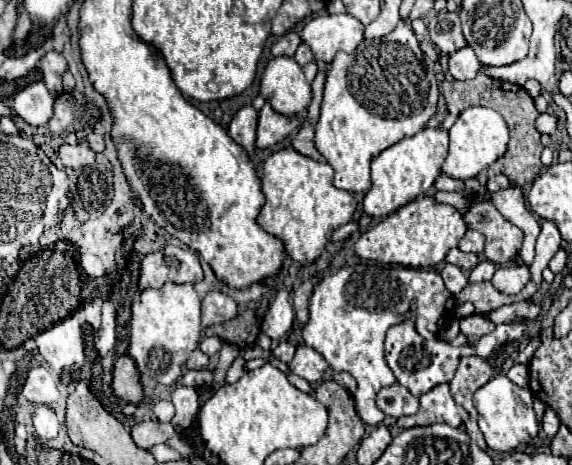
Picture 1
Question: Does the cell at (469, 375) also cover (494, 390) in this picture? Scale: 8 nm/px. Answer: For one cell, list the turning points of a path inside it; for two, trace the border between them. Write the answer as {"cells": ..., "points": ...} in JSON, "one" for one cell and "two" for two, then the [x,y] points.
{"cells":"two","points":[[488,447],[478,426],[479,418],[474,404],[474,394],[477,389],[483,387],[494,376]]}

